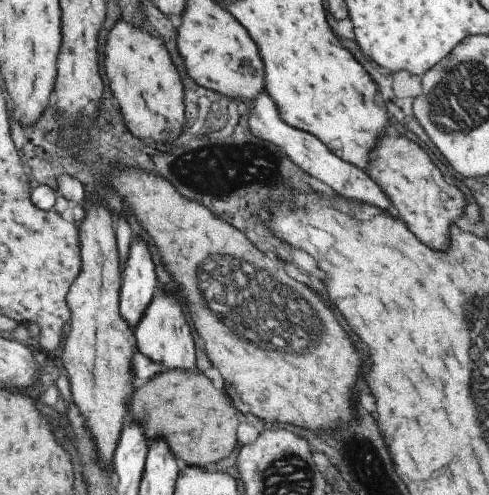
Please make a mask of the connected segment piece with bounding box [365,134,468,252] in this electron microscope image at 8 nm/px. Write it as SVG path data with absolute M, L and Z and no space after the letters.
M383 136L370 154L371 162L365 171L378 183L384 194L398 210L400 218L426 246L446 252L451 241L451 227L464 216L468 201L458 187L446 180L442 172L424 151L421 143L400 136Z

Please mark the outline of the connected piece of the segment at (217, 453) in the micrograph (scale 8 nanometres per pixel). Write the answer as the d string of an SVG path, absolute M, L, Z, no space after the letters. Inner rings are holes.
M172 369L134 392L128 419L138 421L145 428L147 440L162 437L177 459L181 458L187 465L209 468L228 458L236 448L236 428L242 416L228 394L216 388L202 371Z

